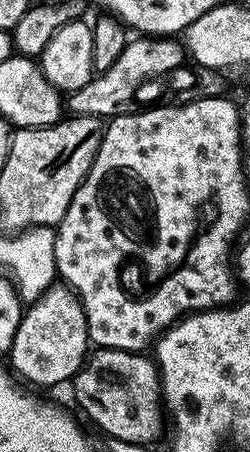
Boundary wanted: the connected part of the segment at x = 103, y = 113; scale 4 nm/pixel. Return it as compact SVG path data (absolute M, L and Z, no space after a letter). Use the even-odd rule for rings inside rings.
M141 35L136 39L138 41L130 40L126 44L123 55L119 55L119 59L115 59L115 63L111 63L107 71L93 76L87 87L79 87L79 91L68 94L67 109L70 114L112 119L118 116L122 107L125 107L120 105L127 104L136 95L137 88L144 81L149 81L152 77L161 77L164 73L173 73L184 61L187 61L187 53L182 42L172 36Z

